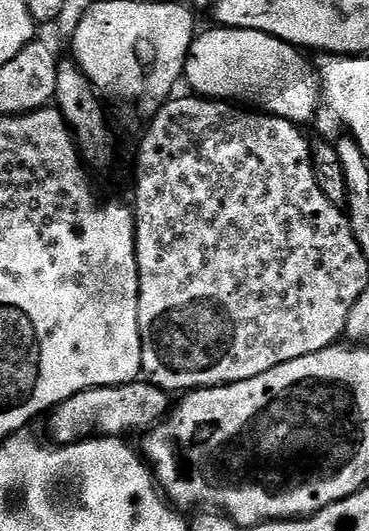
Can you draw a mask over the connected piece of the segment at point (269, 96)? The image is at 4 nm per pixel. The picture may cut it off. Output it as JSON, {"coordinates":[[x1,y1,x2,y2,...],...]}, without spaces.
{"coordinates":[[214,28,196,33,194,42,189,48,187,63,183,69,183,78,192,86,196,95,208,100,234,100,251,108,258,108,262,113,277,118,284,118,296,124,304,124,315,114,315,106,311,101,317,98,317,78,313,66,302,58,300,51,289,42,282,42,272,34,256,30,233,30,230,28]]}

